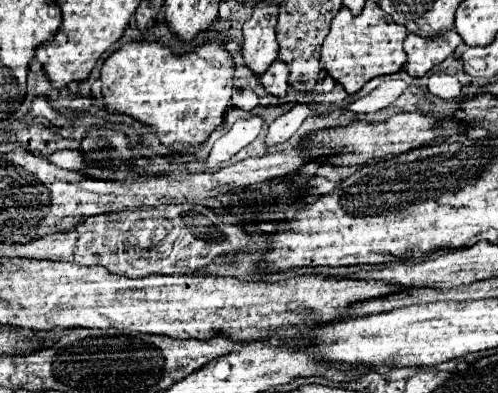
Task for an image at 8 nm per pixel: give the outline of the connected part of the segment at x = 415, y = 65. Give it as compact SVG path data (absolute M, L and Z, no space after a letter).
M452 29L444 35L422 39L414 33L410 33L404 41L404 51L408 55L406 63L406 73L410 77L422 77L426 75L432 67L448 59L456 47L462 43L462 37Z

